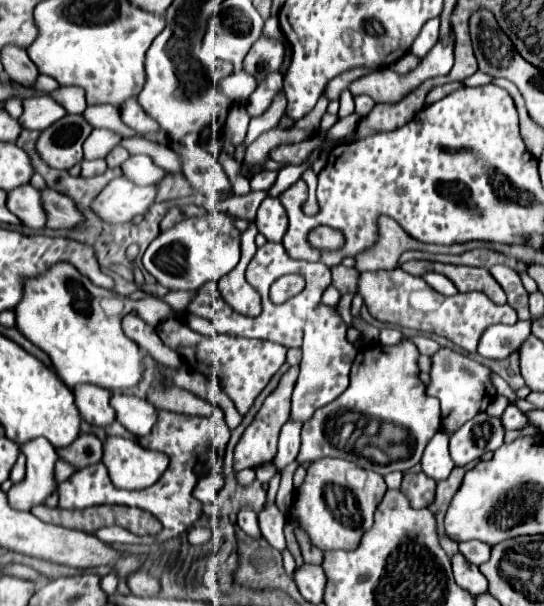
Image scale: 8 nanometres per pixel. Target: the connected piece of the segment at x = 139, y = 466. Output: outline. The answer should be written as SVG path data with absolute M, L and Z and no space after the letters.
M108 436L104 442L104 466L116 488L140 490L152 486L168 468L168 456L142 448L130 438Z

